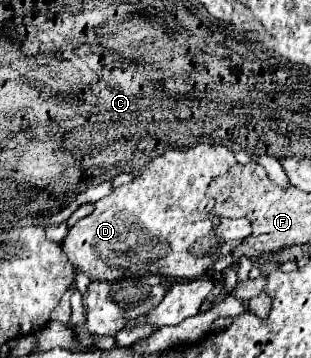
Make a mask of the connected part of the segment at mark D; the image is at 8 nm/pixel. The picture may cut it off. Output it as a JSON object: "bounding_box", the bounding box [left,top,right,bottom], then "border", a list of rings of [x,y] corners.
{"bounding_box":[62,143,252,281],"border":[[[200,143],[190,149],[170,149],[164,155],[154,157],[148,167],[136,175],[130,183],[114,189],[110,195],[94,203],[94,211],[80,219],[64,237],[62,249],[68,255],[68,261],[76,271],[82,271],[90,279],[98,281],[116,281],[120,277],[142,277],[142,275],[168,275],[174,279],[196,279],[202,277],[212,265],[232,255],[236,247],[240,247],[252,225],[248,219],[216,219],[206,211],[204,189],[208,189],[214,177],[228,173],[238,165],[234,151],[224,145]]]}

